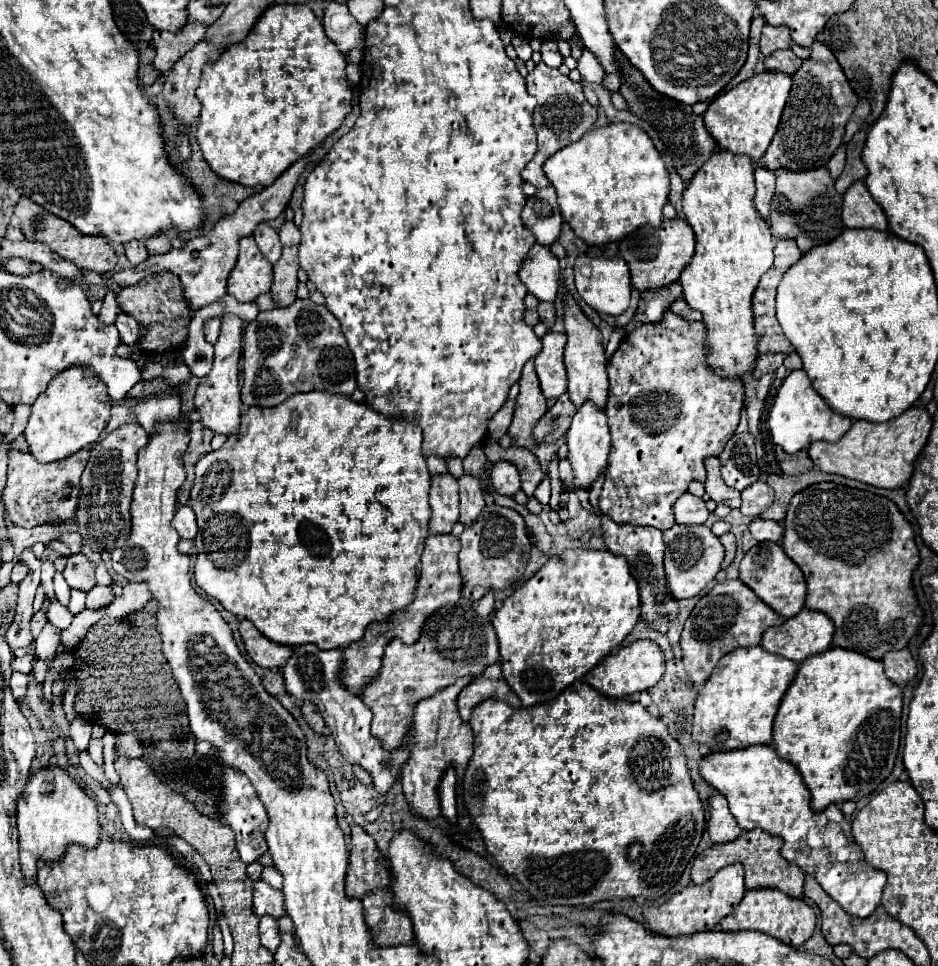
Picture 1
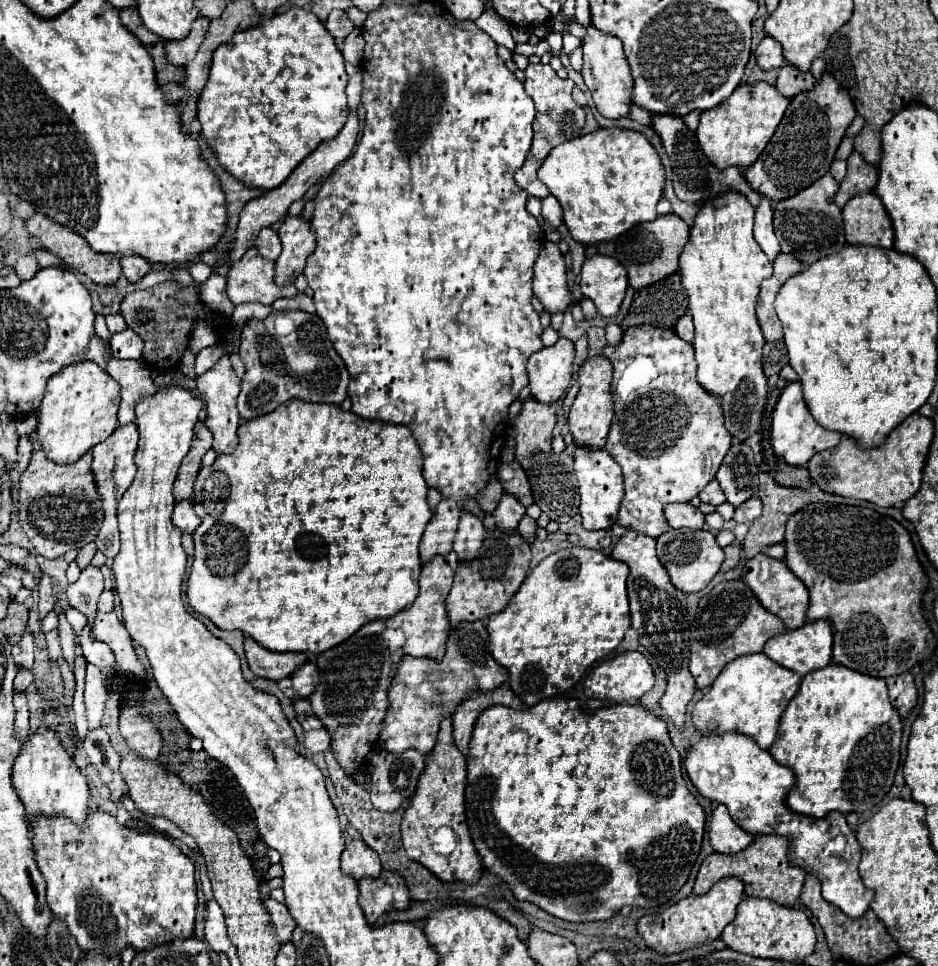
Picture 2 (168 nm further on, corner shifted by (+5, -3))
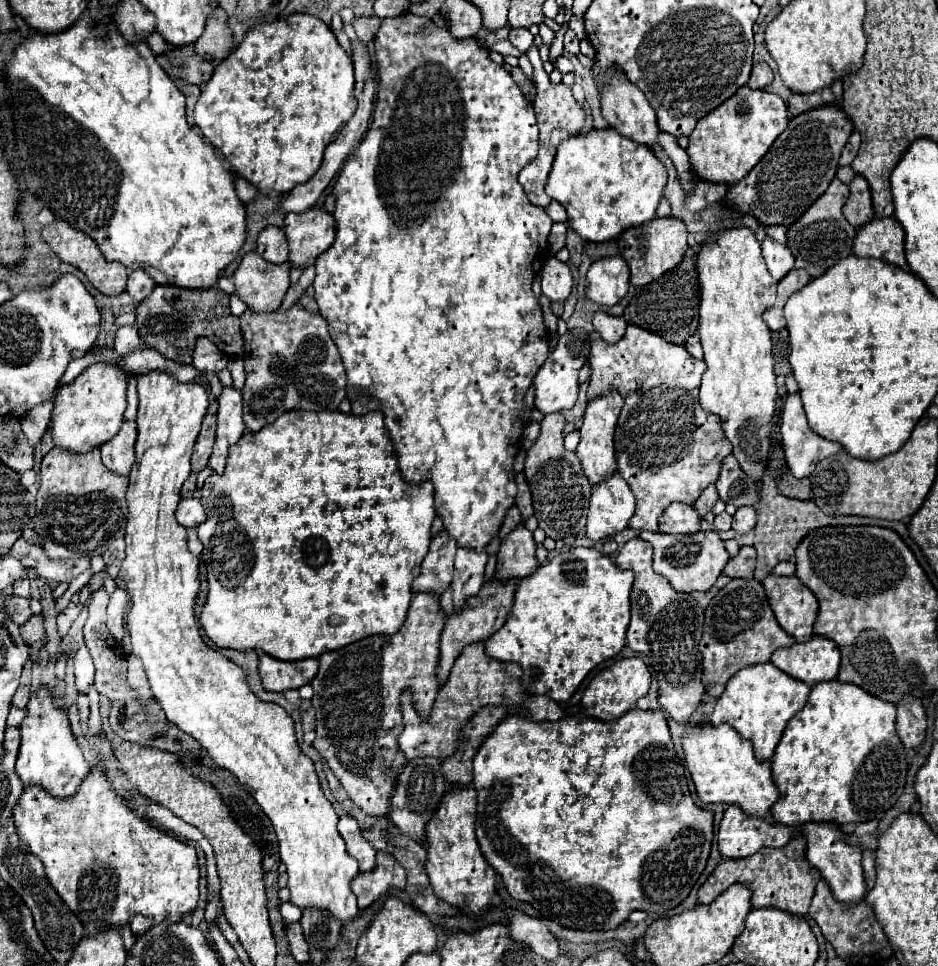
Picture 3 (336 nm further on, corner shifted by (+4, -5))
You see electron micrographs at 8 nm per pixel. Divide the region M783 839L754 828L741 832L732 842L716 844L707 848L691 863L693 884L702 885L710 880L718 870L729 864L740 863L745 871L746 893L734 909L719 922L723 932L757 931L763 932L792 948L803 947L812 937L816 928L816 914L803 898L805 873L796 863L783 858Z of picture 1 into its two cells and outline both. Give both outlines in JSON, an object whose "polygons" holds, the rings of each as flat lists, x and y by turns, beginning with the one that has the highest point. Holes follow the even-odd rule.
{"polygons":[[[760,828,743,831,736,840,713,845,693,859,690,865,692,869,692,883,696,885,705,884,724,866,740,863,744,867,747,890,771,888,780,890,781,893,791,898,803,898,805,873,796,863,790,863,783,858,781,854,782,846,783,839,780,836,768,834]],[[761,888,747,890,733,913,719,922,723,932,763,932,792,948,803,947,816,928,816,914,804,898,791,898,780,890]]]}

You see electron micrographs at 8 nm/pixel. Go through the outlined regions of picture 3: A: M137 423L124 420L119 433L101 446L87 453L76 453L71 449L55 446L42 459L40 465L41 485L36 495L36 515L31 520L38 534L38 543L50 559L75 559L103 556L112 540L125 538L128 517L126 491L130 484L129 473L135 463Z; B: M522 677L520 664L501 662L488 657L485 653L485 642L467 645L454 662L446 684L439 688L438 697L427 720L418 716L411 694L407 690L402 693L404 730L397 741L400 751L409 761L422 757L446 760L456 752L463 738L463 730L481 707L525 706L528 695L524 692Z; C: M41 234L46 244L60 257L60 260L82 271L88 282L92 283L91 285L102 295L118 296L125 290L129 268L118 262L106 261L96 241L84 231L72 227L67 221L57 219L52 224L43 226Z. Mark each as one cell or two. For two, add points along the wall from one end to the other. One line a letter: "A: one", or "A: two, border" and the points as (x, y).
A: two, border (101, 446), (101, 462), (116, 473), (128, 476)
B: one
C: one

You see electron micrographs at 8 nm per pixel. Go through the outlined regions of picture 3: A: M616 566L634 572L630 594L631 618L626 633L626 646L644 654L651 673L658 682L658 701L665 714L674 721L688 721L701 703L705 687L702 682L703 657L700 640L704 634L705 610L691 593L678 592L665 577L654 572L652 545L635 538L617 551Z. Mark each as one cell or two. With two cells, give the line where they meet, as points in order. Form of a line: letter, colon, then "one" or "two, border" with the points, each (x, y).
A: one

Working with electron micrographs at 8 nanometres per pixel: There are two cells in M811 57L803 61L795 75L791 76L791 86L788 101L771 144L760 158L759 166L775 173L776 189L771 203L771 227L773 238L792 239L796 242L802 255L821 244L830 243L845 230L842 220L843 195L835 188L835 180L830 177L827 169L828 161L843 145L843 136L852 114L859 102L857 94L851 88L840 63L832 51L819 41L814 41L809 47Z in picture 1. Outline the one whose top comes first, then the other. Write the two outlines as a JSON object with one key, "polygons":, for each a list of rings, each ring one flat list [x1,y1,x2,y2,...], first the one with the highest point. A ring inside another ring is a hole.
{"polygons":[[[814,41,809,48,811,57,791,76,793,84,779,127,758,163,774,173,780,169,807,171,827,167,838,147,843,145,846,125,859,102,832,51,819,41]],[[827,167,814,170,776,170,776,189,771,203,771,227,773,238,792,239,802,255,821,244,830,243,845,230,842,220,843,195,835,188]]]}

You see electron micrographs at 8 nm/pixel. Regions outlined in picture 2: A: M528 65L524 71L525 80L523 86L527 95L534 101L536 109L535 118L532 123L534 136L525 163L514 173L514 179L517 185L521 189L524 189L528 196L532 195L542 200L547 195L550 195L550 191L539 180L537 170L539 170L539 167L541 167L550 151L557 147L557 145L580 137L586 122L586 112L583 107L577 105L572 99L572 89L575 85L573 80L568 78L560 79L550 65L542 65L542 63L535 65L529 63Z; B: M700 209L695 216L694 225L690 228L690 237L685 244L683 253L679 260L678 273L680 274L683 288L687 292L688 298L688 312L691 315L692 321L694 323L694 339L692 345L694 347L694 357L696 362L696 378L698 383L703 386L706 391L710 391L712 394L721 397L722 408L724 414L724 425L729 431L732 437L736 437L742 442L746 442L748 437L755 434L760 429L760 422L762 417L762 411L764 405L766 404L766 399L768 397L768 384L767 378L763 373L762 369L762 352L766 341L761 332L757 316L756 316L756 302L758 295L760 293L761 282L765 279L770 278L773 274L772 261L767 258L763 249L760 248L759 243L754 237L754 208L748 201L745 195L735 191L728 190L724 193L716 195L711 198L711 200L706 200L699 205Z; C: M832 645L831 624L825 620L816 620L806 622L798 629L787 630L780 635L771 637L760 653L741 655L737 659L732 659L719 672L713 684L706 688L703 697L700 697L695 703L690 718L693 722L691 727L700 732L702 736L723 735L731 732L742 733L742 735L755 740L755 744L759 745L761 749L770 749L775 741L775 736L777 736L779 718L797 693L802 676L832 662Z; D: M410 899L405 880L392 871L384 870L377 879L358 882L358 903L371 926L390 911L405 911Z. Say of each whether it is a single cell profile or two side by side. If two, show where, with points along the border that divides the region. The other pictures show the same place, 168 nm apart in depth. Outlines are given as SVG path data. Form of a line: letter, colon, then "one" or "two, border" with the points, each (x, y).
A: one
B: one
C: two, border (762, 652), (782, 665), (801, 676)
D: one

